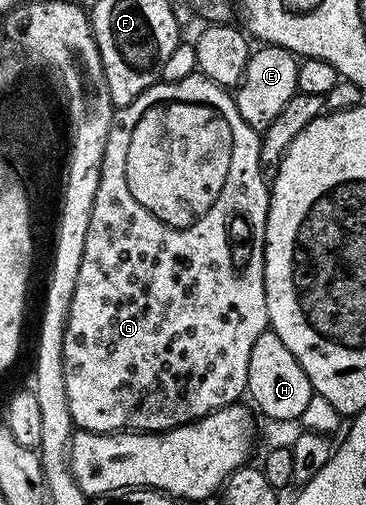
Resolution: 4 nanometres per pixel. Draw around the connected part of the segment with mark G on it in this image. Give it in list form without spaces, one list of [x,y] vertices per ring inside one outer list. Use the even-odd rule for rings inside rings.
[[[194,73],[191,77],[183,77],[183,81],[175,81],[174,83],[157,82],[154,87],[148,87],[139,97],[135,97],[135,101],[131,101],[131,105],[120,108],[113,115],[113,123],[109,127],[109,131],[119,131],[119,133],[107,133],[105,141],[111,141],[113,134],[113,145],[105,145],[105,152],[101,158],[101,176],[97,178],[97,192],[95,193],[95,205],[91,209],[91,225],[87,225],[87,241],[83,245],[83,261],[79,265],[79,277],[75,281],[75,293],[71,297],[71,305],[69,306],[69,316],[65,322],[65,336],[63,337],[63,357],[65,358],[65,388],[67,389],[67,405],[71,409],[71,417],[73,418],[74,428],[82,431],[94,431],[100,435],[108,435],[110,433],[160,433],[162,431],[170,431],[172,427],[181,427],[184,423],[192,423],[201,419],[205,415],[210,415],[212,411],[218,411],[220,407],[226,407],[232,403],[238,402],[242,396],[246,394],[249,382],[247,381],[247,369],[251,361],[251,345],[255,345],[255,341],[259,341],[259,337],[269,327],[269,314],[267,313],[267,297],[265,296],[265,230],[267,229],[267,213],[269,212],[269,192],[270,184],[265,178],[265,174],[261,171],[261,162],[259,161],[259,153],[261,152],[261,135],[251,125],[247,125],[247,121],[243,121],[243,117],[239,117],[239,109],[237,108],[237,100],[226,88],[215,85],[210,79],[206,79],[200,73]],[[161,99],[181,99],[183,103],[189,101],[211,101],[215,107],[219,107],[221,111],[225,111],[231,127],[233,127],[233,135],[235,135],[235,147],[211,147],[211,149],[201,149],[201,151],[227,151],[227,153],[189,153],[177,149],[177,145],[173,145],[175,141],[163,139],[163,115],[161,115]]]

